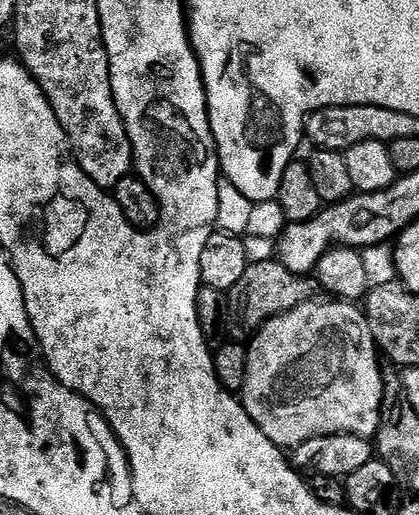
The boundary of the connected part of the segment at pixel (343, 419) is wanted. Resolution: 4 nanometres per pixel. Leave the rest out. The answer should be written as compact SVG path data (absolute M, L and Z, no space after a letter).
M315 299L308 303L295 306L294 309L284 311L275 315L253 334L254 339L247 344L246 378L243 381L243 389L240 392L240 399L244 407L248 409L248 416L258 425L262 433L273 443L283 450L295 449L302 441L308 441L312 437L340 435L342 432L351 435L361 435L363 439L372 439L376 431L380 428L380 406L384 396L384 377L382 374L382 363L376 360L378 356L378 343L374 338L371 323L367 314L350 301L337 299Z

